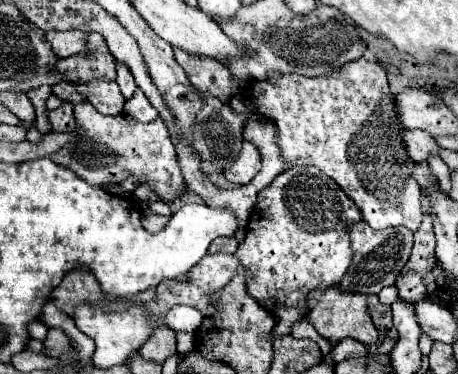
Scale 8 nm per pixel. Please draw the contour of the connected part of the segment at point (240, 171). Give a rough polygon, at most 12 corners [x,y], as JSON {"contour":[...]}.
{"contour":[[250,142],[224,170],[226,180],[248,184],[260,170]]}

